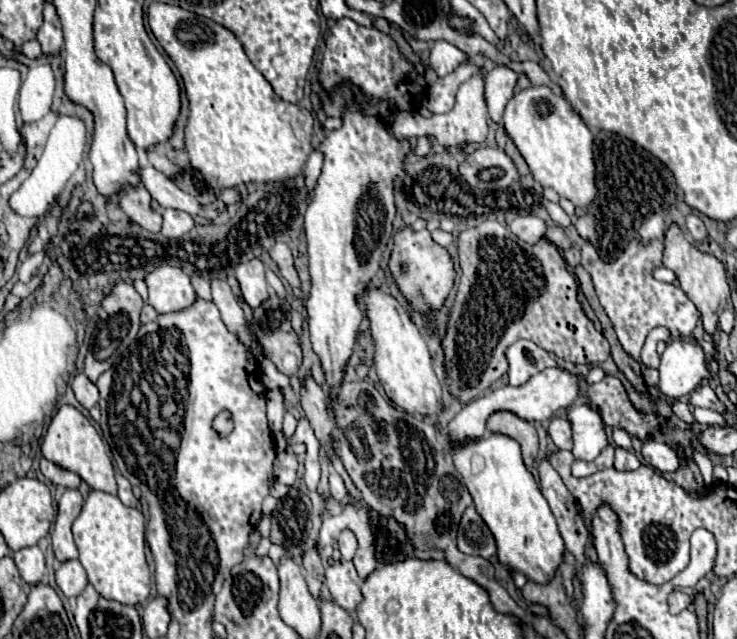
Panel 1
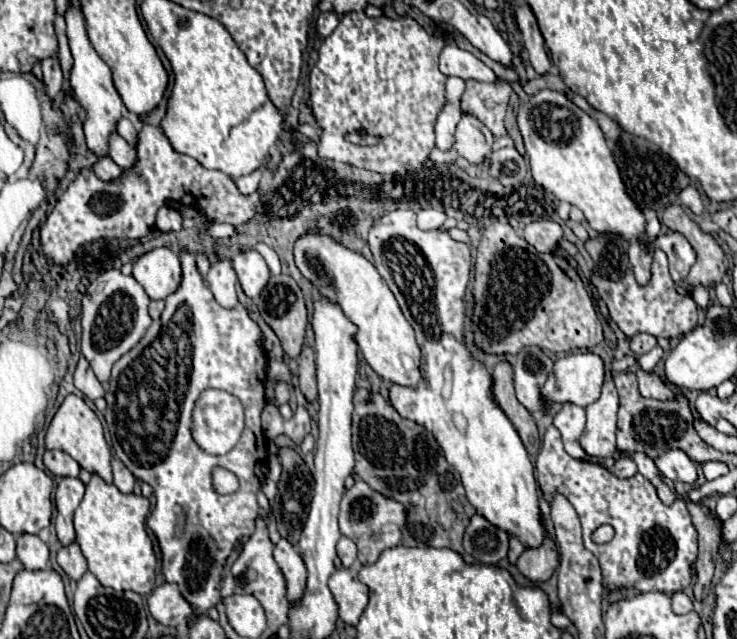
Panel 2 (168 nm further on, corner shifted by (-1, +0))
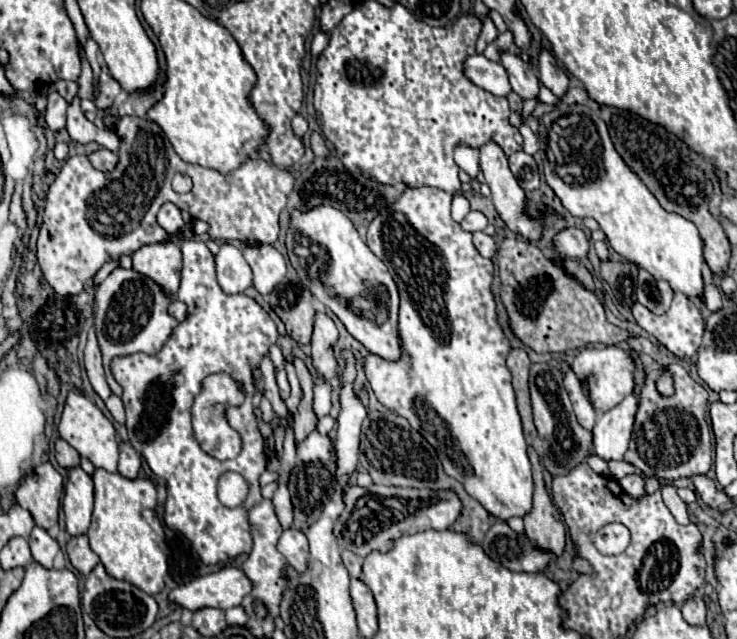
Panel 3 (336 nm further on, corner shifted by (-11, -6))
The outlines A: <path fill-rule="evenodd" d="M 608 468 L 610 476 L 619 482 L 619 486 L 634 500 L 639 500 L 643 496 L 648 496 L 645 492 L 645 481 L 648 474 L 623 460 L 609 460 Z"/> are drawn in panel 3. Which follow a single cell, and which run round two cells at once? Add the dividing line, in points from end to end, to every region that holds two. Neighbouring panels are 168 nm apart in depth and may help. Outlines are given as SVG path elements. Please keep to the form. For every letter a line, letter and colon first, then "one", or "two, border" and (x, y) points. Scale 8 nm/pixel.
A: two, border (617, 480), (627, 474), (636, 474), (643, 481)

